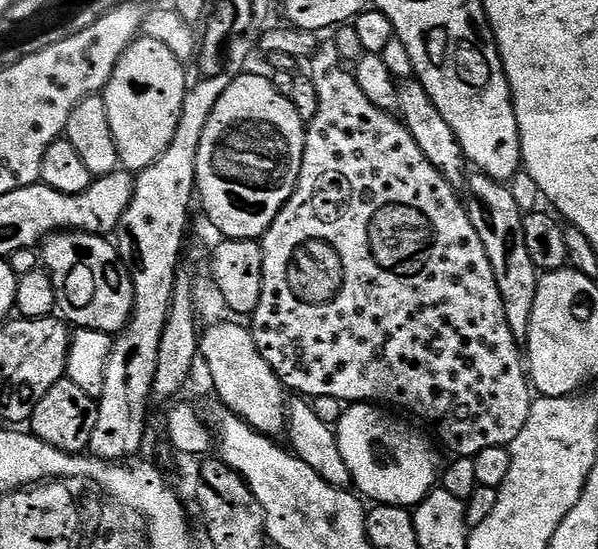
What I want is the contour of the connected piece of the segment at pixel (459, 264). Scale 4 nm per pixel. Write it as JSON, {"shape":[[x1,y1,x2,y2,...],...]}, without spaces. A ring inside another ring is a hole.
{"shape":[[334,42,320,43,315,55,309,60,309,75,313,86,317,86,317,118,305,128,307,137,303,147,301,174,289,202,277,214,269,230,261,238,263,245,263,285,261,302,257,302,255,315,250,317,249,327,261,358,269,362,273,374,284,389,303,398,337,398,341,402,378,402,383,406,396,404,419,412,427,424,435,427,438,443,455,452,459,458,474,458,481,450,507,448,521,434,521,426,529,418,533,399,533,388,529,383,529,372,525,367,525,356,520,341,513,338,509,321,505,318,505,306,501,302,501,290,497,290,497,278,493,278,493,266,489,266,489,254,478,237,477,230,467,216,467,205,460,193,435,169,433,162,421,154,421,146,413,142,413,134,402,120,390,112,377,110,361,86,357,86,354,75,341,66,337,46]]}

